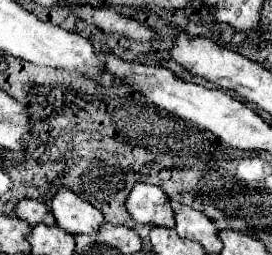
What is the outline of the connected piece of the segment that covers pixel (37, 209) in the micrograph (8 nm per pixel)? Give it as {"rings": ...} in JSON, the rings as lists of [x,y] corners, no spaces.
{"rings":[[[20,199],[16,203],[16,215],[24,221],[28,221],[30,225],[38,225],[38,223],[44,223],[44,225],[54,225],[54,215],[50,213],[50,209],[40,203],[40,201],[34,201],[34,199]]]}

